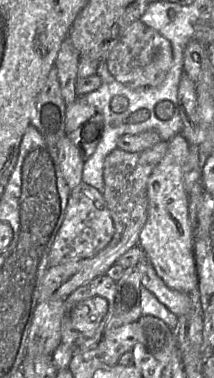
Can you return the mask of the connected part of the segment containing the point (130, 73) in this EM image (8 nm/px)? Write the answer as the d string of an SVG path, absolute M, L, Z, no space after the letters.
M140 20L127 28L107 58L108 70L112 76L131 89L159 86L165 80L172 64L171 43Z

